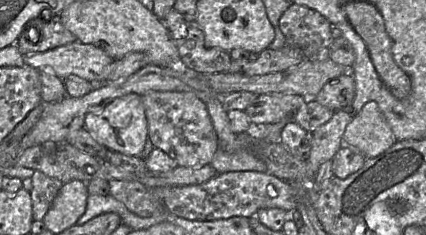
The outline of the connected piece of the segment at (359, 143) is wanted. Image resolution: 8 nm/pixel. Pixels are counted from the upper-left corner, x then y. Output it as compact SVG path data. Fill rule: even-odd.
M369 102L347 125L343 143L356 148L366 158L379 156L397 142L375 102Z

